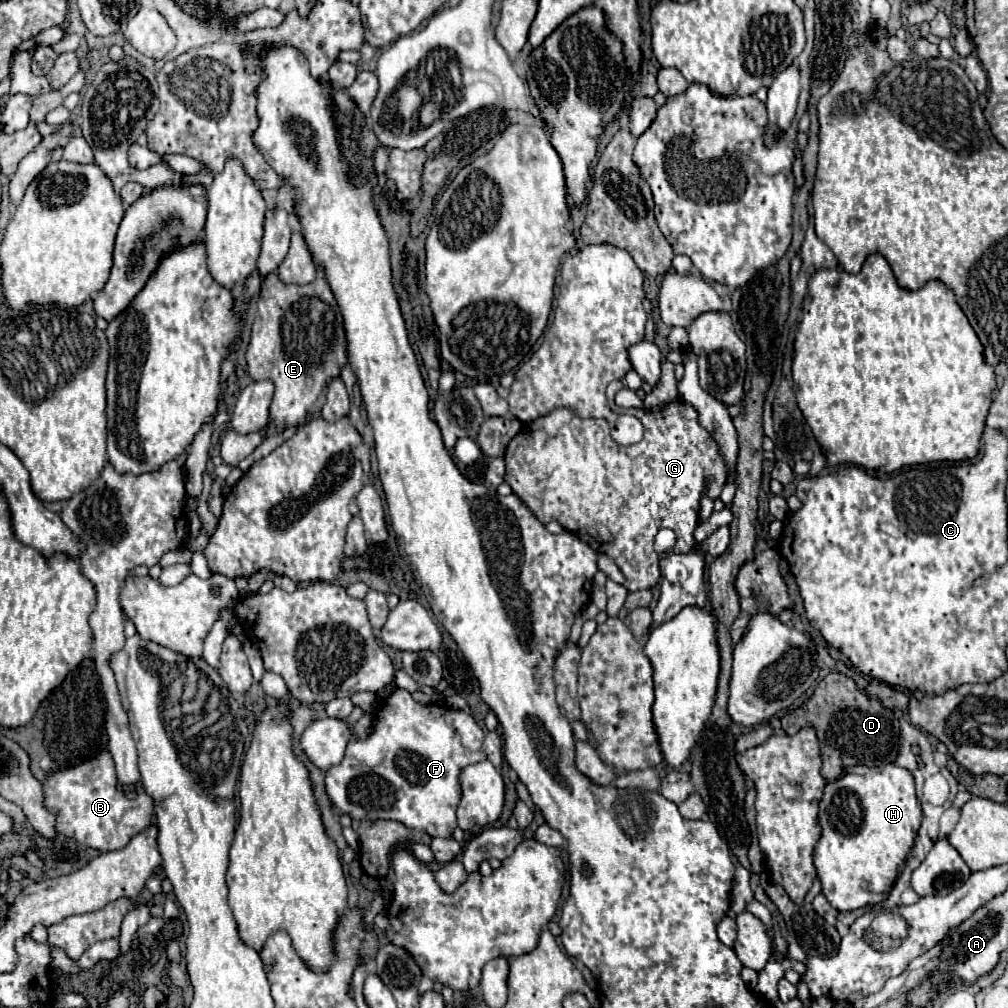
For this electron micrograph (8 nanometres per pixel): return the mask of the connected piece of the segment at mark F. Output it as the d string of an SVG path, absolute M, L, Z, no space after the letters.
M397 688L389 698L383 700L383 704L377 708L375 712L375 720L373 720L373 726L369 730L369 736L367 738L359 738L357 734L353 734L353 738L349 740L347 744L347 750L345 750L345 758L341 764L329 768L325 772L325 790L327 790L327 796L331 800L331 806L337 814L347 814L351 816L353 820L397 820L401 824L405 824L407 828L415 828L415 830L423 830L431 836L441 836L441 838L451 838L453 834L453 828L457 826L457 818L455 818L455 810L457 810L457 804L459 804L459 798L461 798L461 786L459 786L459 774L465 766L469 764L475 764L475 762L481 762L485 760L485 754L483 754L483 738L485 738L485 732L477 726L477 722L473 720L471 714L463 712L463 710L453 710L453 708L447 708L447 706L441 706L441 704L419 704L413 700L413 696L407 692L407 690L401 690Z

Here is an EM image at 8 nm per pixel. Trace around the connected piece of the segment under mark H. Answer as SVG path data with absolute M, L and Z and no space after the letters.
M887 764L887 772L881 772L881 768L851 766L843 774L846 781L842 786L839 780L825 786L819 804L819 824L823 832L815 846L813 860L823 896L835 910L851 912L887 898L897 876L905 870L923 812L915 796L913 776L905 768Z

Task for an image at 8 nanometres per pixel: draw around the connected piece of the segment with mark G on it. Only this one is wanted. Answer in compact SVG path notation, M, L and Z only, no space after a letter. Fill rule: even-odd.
M615 380L607 388L607 400L613 412L633 414L645 426L645 436L635 446L619 446L609 434L607 420L583 420L577 418L573 410L559 408L551 414L533 420L521 428L521 432L505 448L505 482L511 486L513 494L539 518L539 522L549 524L557 520L589 544L595 552L603 552L613 558L617 568L625 576L625 586L629 592L653 588L659 578L659 562L663 554L653 550L653 538L661 528L671 528L677 534L677 544L671 550L673 554L689 554L695 548L693 532L699 522L701 496L719 498L727 470L725 462L719 456L719 446L713 442L711 434L699 426L695 408L685 402L673 402L661 412L643 412L639 408L621 408L615 404L615 394L621 390L621 380ZM641 458L643 464L635 466L635 460Z

